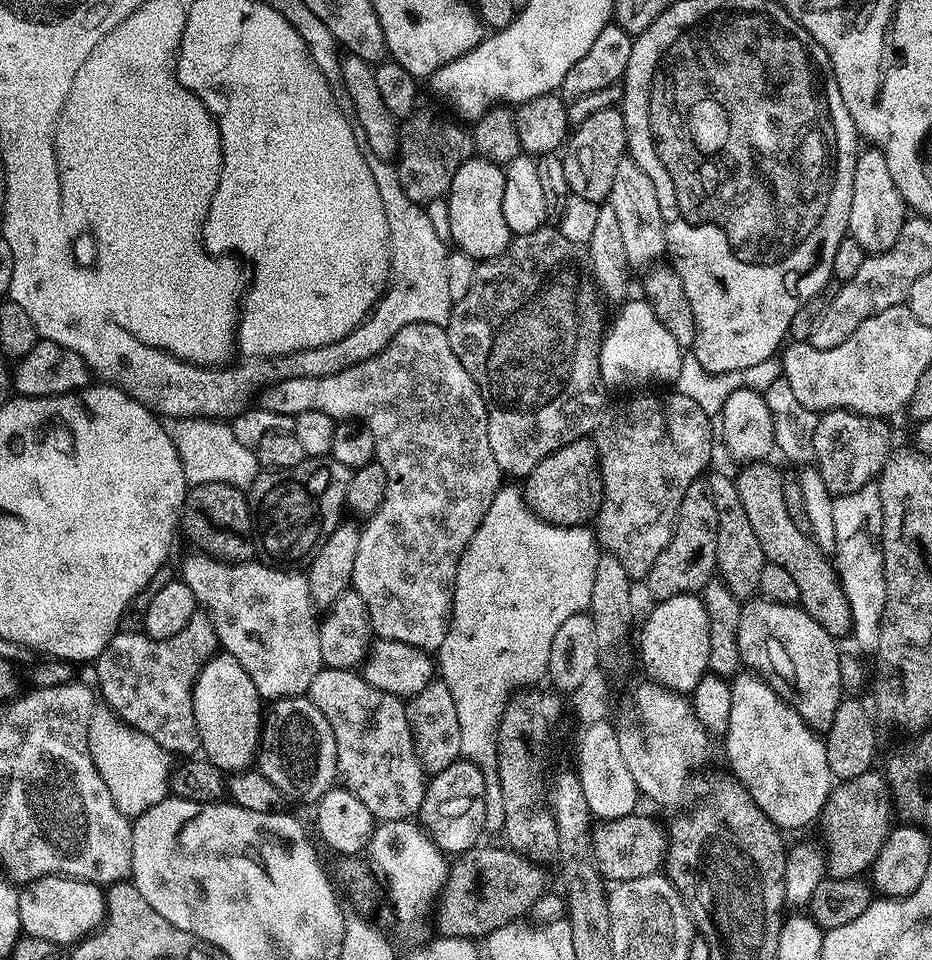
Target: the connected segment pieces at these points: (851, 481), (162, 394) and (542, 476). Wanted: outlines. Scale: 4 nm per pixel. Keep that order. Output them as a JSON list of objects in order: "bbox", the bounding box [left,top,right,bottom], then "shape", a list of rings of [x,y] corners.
[{"bbox":[814,408,894,497],"shape":[[[834,408],[817,419],[814,466],[822,474],[822,482],[826,482],[826,490],[833,497],[862,490],[862,486],[873,483],[884,471],[889,456],[894,452],[888,424],[887,419],[863,416],[860,412],[849,412],[847,408]]]},{"bbox":[94,178,454,420],"shape":[[[374,178],[374,182],[378,186],[378,198],[382,198],[382,210],[386,210],[386,226],[390,226],[390,242],[388,243],[390,275],[388,286],[384,290],[384,295],[376,301],[376,307],[349,336],[340,341],[330,342],[329,345],[294,350],[293,353],[282,354],[272,359],[266,357],[244,358],[240,360],[241,364],[197,366],[187,364],[185,360],[180,360],[169,352],[146,346],[141,340],[134,338],[134,334],[122,330],[122,326],[118,326],[118,322],[114,322],[111,315],[102,310],[102,320],[98,320],[98,328],[102,328],[102,334],[94,336],[94,340],[98,344],[98,348],[94,348],[94,350],[102,350],[102,354],[100,354],[102,360],[116,360],[118,366],[116,368],[99,368],[95,375],[103,383],[111,384],[112,387],[122,390],[140,404],[145,404],[149,410],[161,418],[171,418],[172,420],[181,420],[187,416],[231,418],[244,411],[249,403],[248,395],[252,391],[253,395],[257,390],[286,378],[326,378],[326,374],[338,374],[342,370],[350,370],[350,366],[358,366],[362,362],[374,358],[394,338],[394,334],[398,334],[398,330],[402,330],[402,326],[410,326],[411,324],[447,325],[454,302],[450,298],[446,266],[444,265],[444,260],[449,254],[446,241],[438,238],[434,226],[430,223],[425,205],[415,204],[413,200],[406,198],[406,190],[402,190],[402,182],[398,182],[398,178]]]},{"bbox":[522,439,604,528],"shape":[[[591,439],[575,440],[542,458],[538,466],[522,484],[524,499],[528,507],[550,524],[561,524],[564,528],[575,528],[595,521],[604,500],[604,484],[600,474],[600,455]]]}]

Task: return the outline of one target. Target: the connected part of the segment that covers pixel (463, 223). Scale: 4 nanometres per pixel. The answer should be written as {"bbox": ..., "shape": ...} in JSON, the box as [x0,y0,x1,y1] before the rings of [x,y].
{"bbox":[446,158,512,262],"shape":[[[483,158],[462,162],[458,174],[454,174],[454,182],[450,182],[446,199],[450,210],[451,243],[477,262],[501,256],[512,241],[512,231],[502,215],[503,189],[504,168]]]}

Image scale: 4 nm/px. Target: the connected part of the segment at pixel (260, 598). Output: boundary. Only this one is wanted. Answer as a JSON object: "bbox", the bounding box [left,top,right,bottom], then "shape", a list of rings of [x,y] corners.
{"bbox":[178,550,324,702],"shape":[[[199,550],[193,553],[193,556],[188,556],[181,562],[180,572],[178,568],[179,579],[190,586],[197,605],[212,621],[219,647],[238,658],[238,662],[242,662],[242,670],[250,674],[250,682],[254,682],[261,701],[271,702],[287,696],[305,695],[310,682],[314,682],[314,674],[318,674],[324,667],[322,650],[318,643],[318,608],[312,603],[307,575],[303,571],[273,566],[268,562],[234,564],[217,560],[215,556],[205,555]]]}

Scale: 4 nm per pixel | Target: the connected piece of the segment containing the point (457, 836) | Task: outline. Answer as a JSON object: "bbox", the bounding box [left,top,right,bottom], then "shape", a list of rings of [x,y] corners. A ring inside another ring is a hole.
{"bbox":[418,758,490,854],"shape":[[[461,758],[446,766],[446,770],[435,773],[431,777],[418,816],[423,827],[442,852],[468,854],[484,832],[484,823],[488,820],[488,808],[490,809],[490,801],[488,784],[484,780],[484,769],[471,760]]]}

